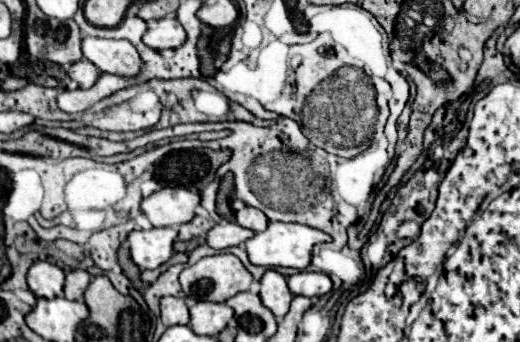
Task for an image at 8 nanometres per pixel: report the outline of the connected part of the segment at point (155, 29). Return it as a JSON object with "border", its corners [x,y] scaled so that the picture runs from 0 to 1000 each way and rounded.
{"border":[[[315,47],[312,58],[285,64],[285,88],[273,105],[273,123],[292,146],[342,140],[358,123],[358,94],[342,70],[338,47]]]}

